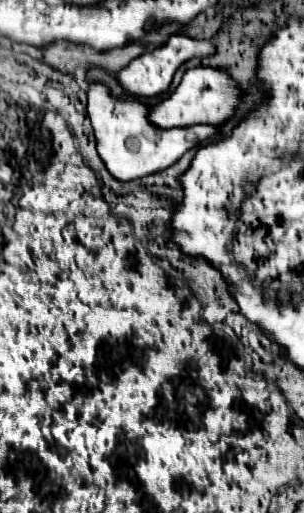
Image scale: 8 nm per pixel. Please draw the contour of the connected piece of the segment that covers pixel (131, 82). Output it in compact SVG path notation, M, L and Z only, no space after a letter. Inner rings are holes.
M173 34L169 40L135 58L125 70L117 74L117 80L125 90L139 96L157 96L171 86L171 80L177 68L185 62L185 50L181 50L181 42L187 42L183 34Z

